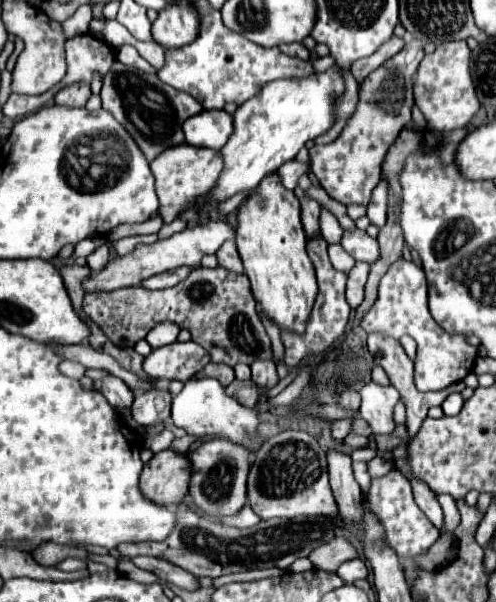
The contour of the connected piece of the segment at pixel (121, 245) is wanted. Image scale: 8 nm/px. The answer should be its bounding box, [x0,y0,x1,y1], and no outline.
[111,235,157,255]

